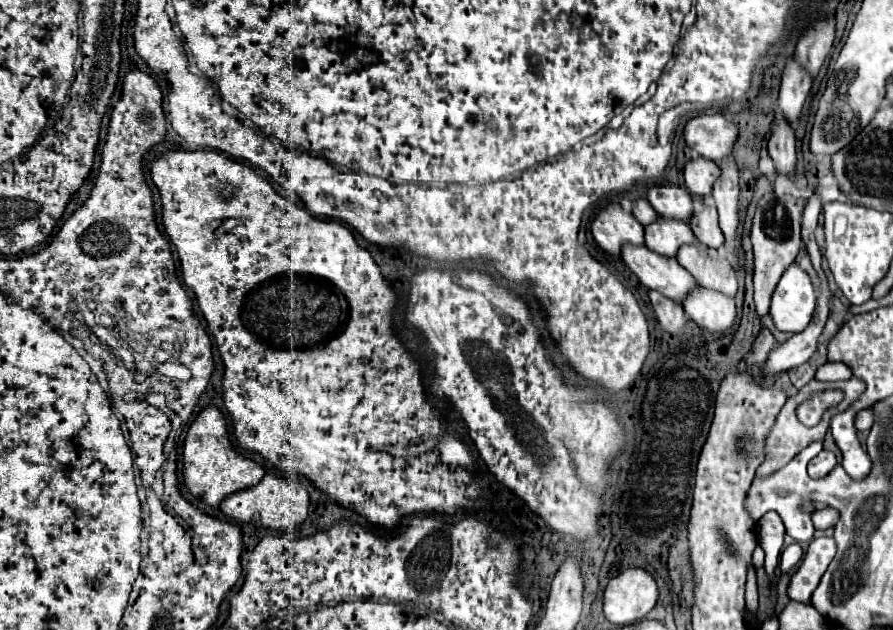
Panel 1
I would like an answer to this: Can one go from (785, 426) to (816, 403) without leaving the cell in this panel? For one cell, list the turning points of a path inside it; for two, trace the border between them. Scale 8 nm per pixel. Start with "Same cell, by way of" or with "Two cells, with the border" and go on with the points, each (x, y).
Two cells, with the border (819, 424), (815, 427), (808, 427), (800, 423), (796, 415), (796, 407), (809, 398), (811, 394), (825, 390)

